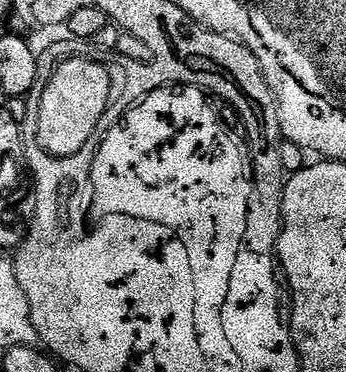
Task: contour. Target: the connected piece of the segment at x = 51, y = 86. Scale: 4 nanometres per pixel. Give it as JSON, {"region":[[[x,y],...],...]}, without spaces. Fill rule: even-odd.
{"region":[[[72,58],[58,66],[51,76],[39,104],[37,126],[37,143],[51,156],[75,156],[91,140],[91,132],[95,132],[99,120],[103,120],[114,90],[108,72],[101,66],[100,61]]]}

